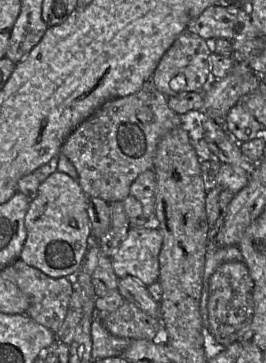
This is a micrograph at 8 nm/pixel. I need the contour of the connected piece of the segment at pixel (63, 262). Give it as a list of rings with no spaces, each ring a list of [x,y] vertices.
[[[56,171],[42,181],[38,189],[38,195],[30,201],[25,216],[27,236],[19,259],[50,277],[73,278],[73,274],[76,274],[80,269],[93,238],[87,213],[87,198],[88,196],[82,190],[79,182],[66,173]]]

